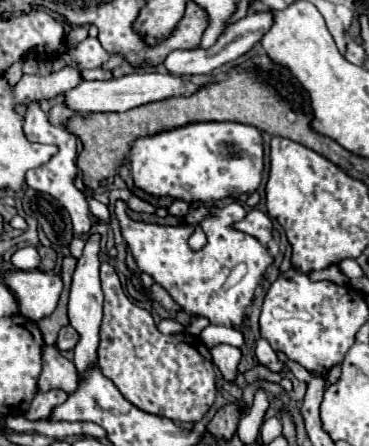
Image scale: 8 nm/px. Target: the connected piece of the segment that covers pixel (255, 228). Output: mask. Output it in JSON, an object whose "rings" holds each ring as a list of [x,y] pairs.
{"rings":[[[257,209],[249,211],[247,217],[245,217],[243,221],[235,223],[235,229],[253,235],[253,237],[259,239],[263,245],[267,245],[267,243],[273,239],[273,235],[271,235],[271,231],[273,231],[273,223],[271,223],[269,215],[261,213],[261,211],[257,211]]]}

